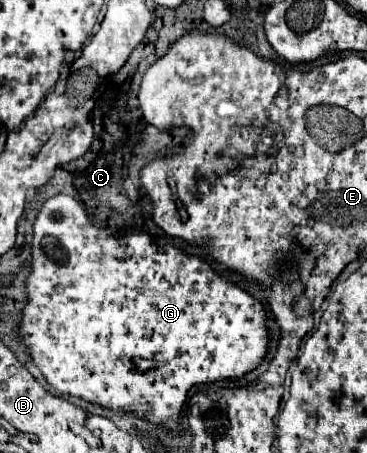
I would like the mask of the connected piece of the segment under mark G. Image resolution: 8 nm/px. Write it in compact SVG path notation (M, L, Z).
M64 194L46 200L34 222L32 274L28 278L28 304L22 314L20 334L34 358L34 364L40 368L48 384L58 394L70 394L70 396L84 398L88 402L98 402L116 412L134 412L142 418L148 418L154 424L166 426L172 432L182 430L178 424L178 416L190 386L200 382L214 382L222 378L240 378L248 370L256 368L266 354L266 336L268 336L262 302L254 300L250 294L246 294L242 288L234 286L232 282L216 276L202 258L186 256L186 254L166 254L164 248L154 244L146 232L130 232L122 238L110 236L106 230L96 228L88 220L86 210L74 198L68 198Z

